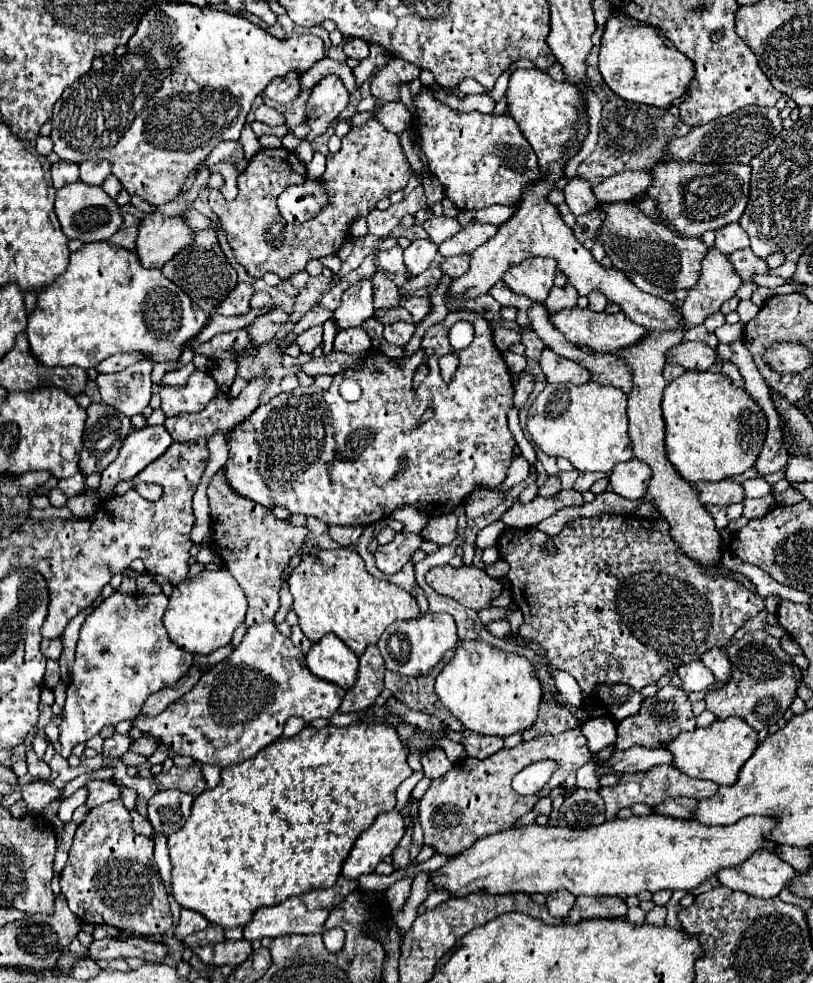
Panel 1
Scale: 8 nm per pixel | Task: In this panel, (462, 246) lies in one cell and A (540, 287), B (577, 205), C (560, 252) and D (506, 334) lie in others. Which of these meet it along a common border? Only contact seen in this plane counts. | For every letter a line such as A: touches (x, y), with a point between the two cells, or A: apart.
A: apart
B: apart
C: touches (485, 241)
D: apart

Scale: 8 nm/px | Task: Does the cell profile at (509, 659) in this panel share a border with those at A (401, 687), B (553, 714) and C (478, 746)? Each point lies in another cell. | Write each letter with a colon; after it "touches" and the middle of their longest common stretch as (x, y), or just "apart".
A: touches (451, 712)
B: touches (535, 718)
C: touches (483, 734)

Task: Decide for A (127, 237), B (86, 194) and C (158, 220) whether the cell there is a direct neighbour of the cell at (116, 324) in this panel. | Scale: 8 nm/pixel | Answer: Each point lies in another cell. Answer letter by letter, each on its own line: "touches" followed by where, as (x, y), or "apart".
A: touches (121, 246)
B: touches (95, 241)
C: touches (145, 266)

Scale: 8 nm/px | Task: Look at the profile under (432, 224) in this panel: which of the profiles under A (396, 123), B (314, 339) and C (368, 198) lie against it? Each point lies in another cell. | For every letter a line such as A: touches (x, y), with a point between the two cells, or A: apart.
A: apart
B: apart
C: apart

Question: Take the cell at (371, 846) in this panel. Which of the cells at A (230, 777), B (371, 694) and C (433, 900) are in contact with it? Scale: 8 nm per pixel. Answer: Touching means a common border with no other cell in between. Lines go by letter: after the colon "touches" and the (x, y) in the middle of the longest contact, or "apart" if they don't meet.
A: touches (373, 822)
B: apart
C: apart

